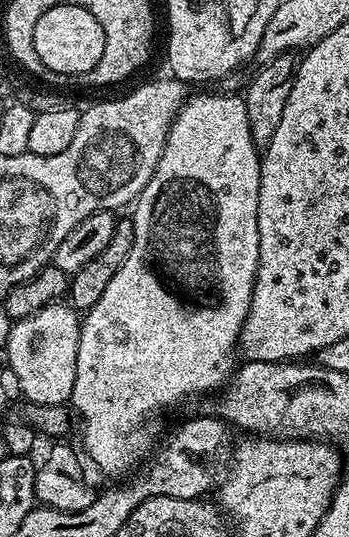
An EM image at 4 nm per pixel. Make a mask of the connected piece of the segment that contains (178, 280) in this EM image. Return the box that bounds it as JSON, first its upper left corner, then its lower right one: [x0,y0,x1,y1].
[71,93,261,474]

